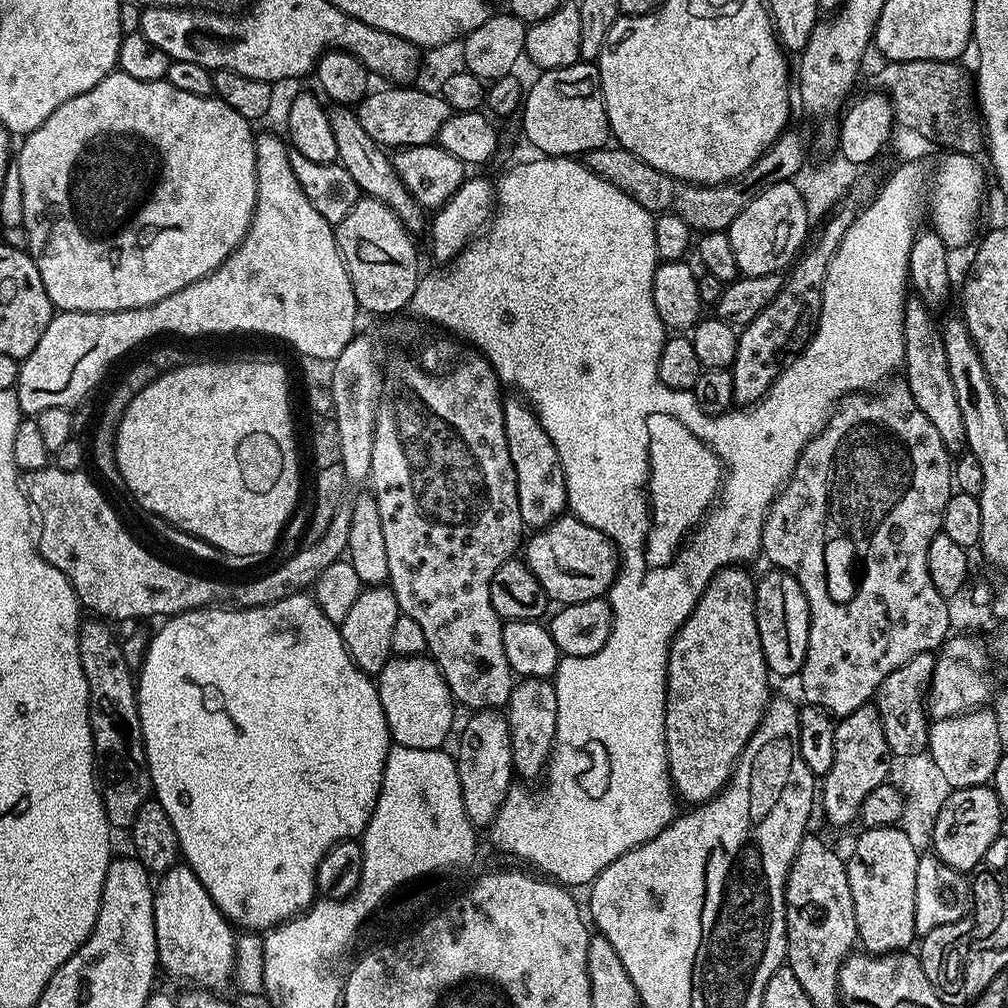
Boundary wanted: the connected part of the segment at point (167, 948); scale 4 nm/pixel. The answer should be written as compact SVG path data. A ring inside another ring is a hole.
M177 862L159 877L155 885L156 901L154 902L154 922L156 923L156 945L160 955L159 967L164 968L176 980L189 980L204 990L220 990L224 983L231 981L236 967L237 933L233 925L220 913L210 898L206 886L196 876L193 868L187 863Z

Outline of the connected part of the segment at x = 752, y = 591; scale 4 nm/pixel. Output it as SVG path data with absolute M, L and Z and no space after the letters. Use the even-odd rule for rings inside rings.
M747 567L724 568L708 583L690 618L676 631L668 655L668 766L679 791L682 796L684 791L692 806L703 804L723 790L770 703L770 673L756 621L756 580L744 568Z

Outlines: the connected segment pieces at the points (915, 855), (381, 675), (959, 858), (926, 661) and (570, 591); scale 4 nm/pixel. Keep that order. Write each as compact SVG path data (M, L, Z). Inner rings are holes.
M903 827L864 828L847 857L850 892L854 894L856 934L868 954L902 952L917 939L914 912L918 866L922 856Z
M424 654L389 659L378 673L378 687L393 741L399 747L443 749L447 745L454 701L435 660Z
M985 783L957 788L937 816L931 847L943 864L949 864L957 872L968 874L977 867L976 863L983 861L990 844L1002 833L1003 824L1006 824L1006 817L1000 809L998 794L991 786Z
M936 652L914 654L910 662L902 662L894 674L881 682L874 704L884 727L884 737L892 756L918 754L928 746L930 717L926 711L926 697L932 686L932 675L936 665Z
M571 514L558 516L551 524L545 524L543 528L533 531L531 535L527 537L523 545L522 559L540 577L545 592L553 601L560 600L561 605L566 605L594 600L603 597L616 581L618 549L612 537L582 522L577 516Z

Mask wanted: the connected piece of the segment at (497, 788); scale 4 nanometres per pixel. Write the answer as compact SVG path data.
M476 710L469 716L472 717L464 728L458 751L462 796L470 822L477 826L488 826L496 819L505 798L514 788L512 728L508 725L507 715L500 710Z

